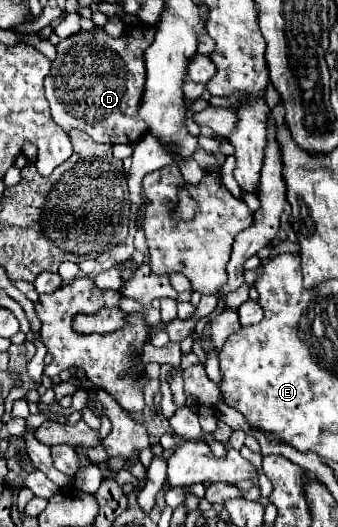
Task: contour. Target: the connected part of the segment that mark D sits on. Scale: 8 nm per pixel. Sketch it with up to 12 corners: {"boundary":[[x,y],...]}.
{"boundary":[[155,29],[75,33],[45,77],[51,117],[135,143]]}

